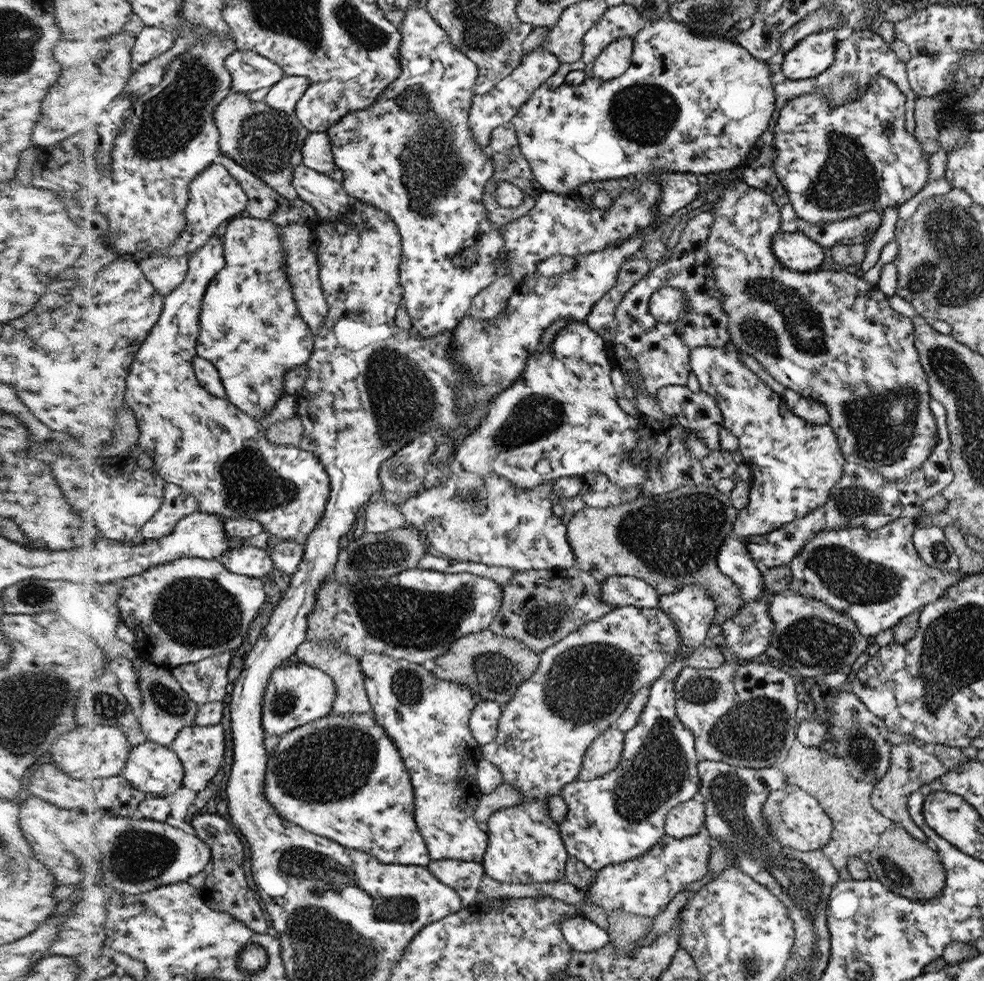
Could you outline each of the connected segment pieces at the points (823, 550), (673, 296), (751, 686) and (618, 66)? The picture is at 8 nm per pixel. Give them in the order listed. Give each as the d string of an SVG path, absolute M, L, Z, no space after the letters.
M904 517L897 518L876 530L859 526L821 531L790 561L792 578L789 588L802 596L821 600L830 608L836 609L836 612L840 612L840 616L848 616L863 636L873 639L879 632L898 626L902 618L918 608L927 607L939 599L948 588L968 575L961 569L949 573L926 564L913 545L913 532L917 526L915 517Z
M662 287L659 291L654 292L650 300L650 311L664 324L674 324L687 314L689 304L689 298L683 290Z
M728 657L726 662L722 663L720 667L714 669L696 669L685 667L680 670L674 682L675 690L675 707L678 718L681 723L691 730L698 737L698 750L703 760L713 760L718 762L725 762L729 765L736 765L744 768L770 768L776 766L776 762L782 762L788 756L788 750L792 748L792 742L796 738L796 692L794 692L794 680L792 676L788 676L786 672L780 668L774 668L770 664L747 662L746 664L737 663L738 659Z
M625 36L608 44L595 60L594 75L603 80L612 80L622 76L631 63L633 40Z

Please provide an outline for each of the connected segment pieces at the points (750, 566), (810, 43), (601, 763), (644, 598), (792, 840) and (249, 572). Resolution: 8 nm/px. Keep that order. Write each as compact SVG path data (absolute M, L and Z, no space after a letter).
M734 534L728 536L720 548L718 556L719 568L726 576L731 577L733 581L741 588L741 595L744 600L743 604L758 600L761 597L761 592L764 590L762 569L752 561L753 558L746 548L743 540L736 537Z
M824 30L808 35L800 40L796 47L792 47L790 51L785 52L781 71L786 78L790 80L804 80L804 78L815 77L822 74L835 62L835 48L838 46L836 33L830 30Z
M612 726L596 739L596 744L588 748L588 760L584 761L584 776L580 781L591 781L608 774L622 762L625 734Z
M611 576L602 585L602 597L616 607L659 608L660 595L644 580L632 576Z
M787 784L779 791L774 791L763 804L763 817L773 837L783 846L802 852L826 847L833 829L832 819L819 805L817 798L805 789Z
M254 546L232 549L219 558L232 572L263 579L275 570L275 560L270 552Z

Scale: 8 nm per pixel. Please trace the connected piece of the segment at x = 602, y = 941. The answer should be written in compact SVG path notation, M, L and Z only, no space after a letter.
M580 913L562 921L563 935L576 952L594 952L609 943L609 934L594 921Z

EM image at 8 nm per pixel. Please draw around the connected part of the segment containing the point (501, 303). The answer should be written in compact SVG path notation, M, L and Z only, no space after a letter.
M499 274L496 276L494 283L475 296L468 316L480 320L496 318L500 312L503 312L515 284L515 280L510 275Z

